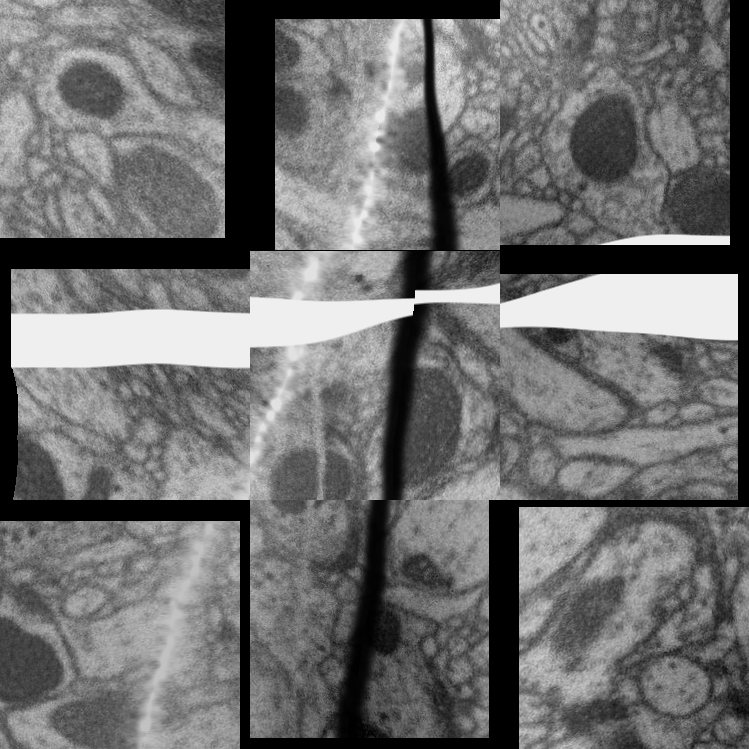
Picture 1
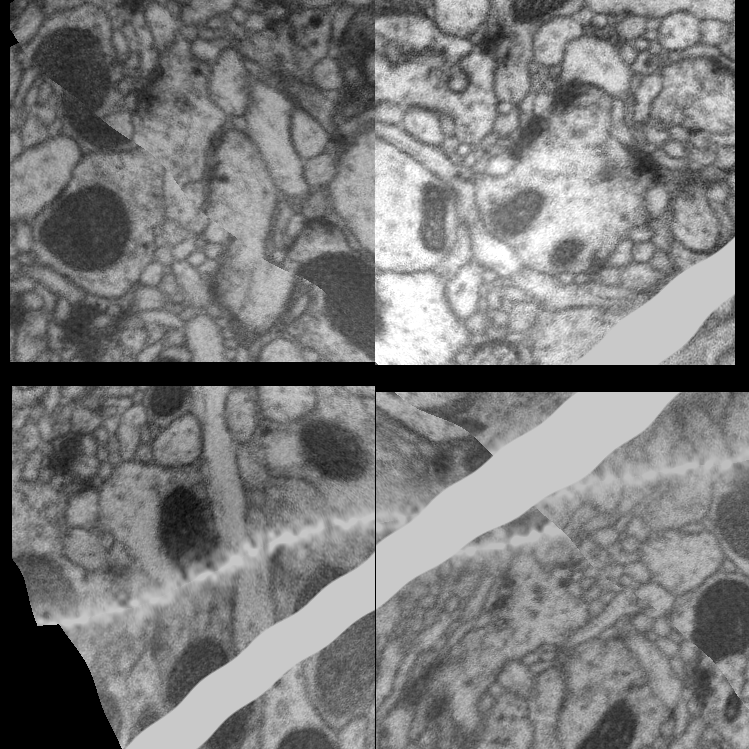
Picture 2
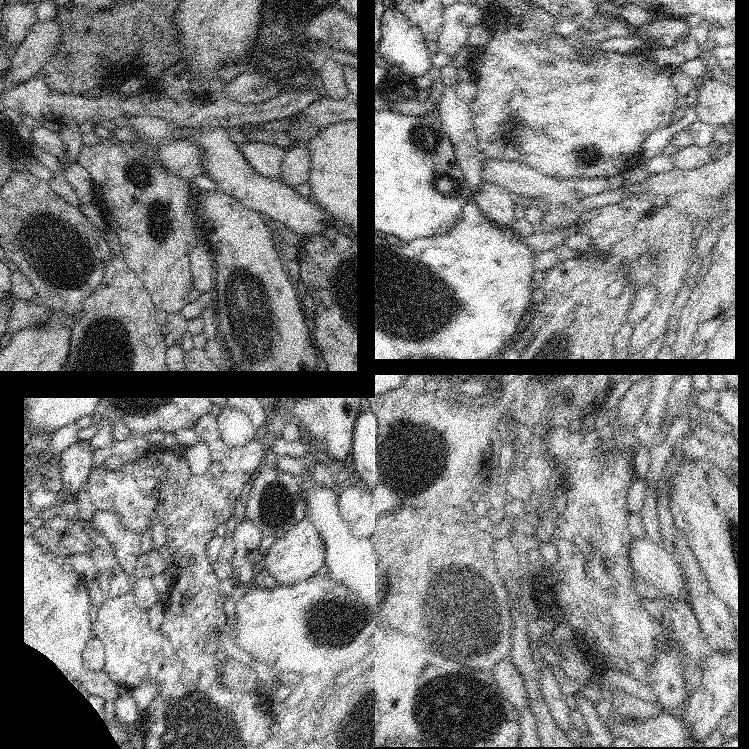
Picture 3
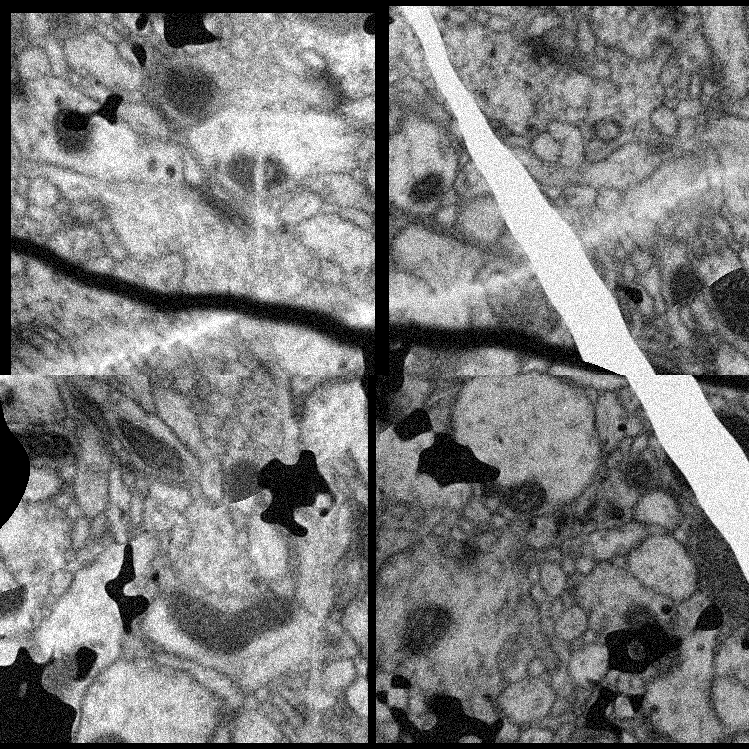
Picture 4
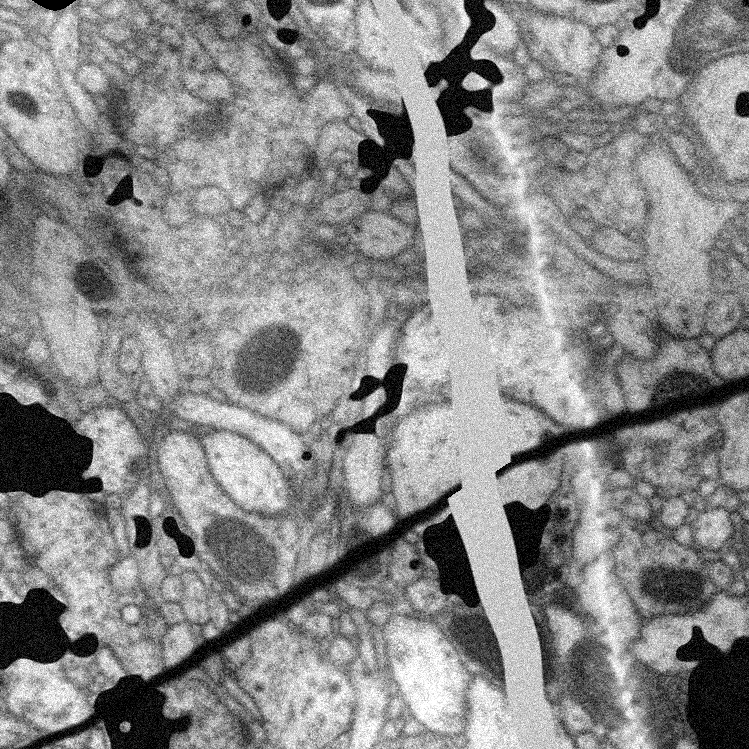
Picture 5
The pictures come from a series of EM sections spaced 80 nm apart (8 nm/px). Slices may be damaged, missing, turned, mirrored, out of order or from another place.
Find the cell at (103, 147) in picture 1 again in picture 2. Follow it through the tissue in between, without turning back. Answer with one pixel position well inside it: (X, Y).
(352, 738)

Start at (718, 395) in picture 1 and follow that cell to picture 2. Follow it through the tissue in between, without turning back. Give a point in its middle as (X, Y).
(161, 22)

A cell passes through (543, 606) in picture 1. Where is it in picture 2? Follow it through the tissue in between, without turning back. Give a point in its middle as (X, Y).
(422, 122)

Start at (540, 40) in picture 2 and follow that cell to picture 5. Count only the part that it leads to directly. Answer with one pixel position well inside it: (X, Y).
(713, 530)

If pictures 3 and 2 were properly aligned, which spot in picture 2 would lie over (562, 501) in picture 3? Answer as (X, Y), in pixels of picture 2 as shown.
(489, 617)

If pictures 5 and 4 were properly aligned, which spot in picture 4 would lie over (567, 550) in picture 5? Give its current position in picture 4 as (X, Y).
(615, 519)

